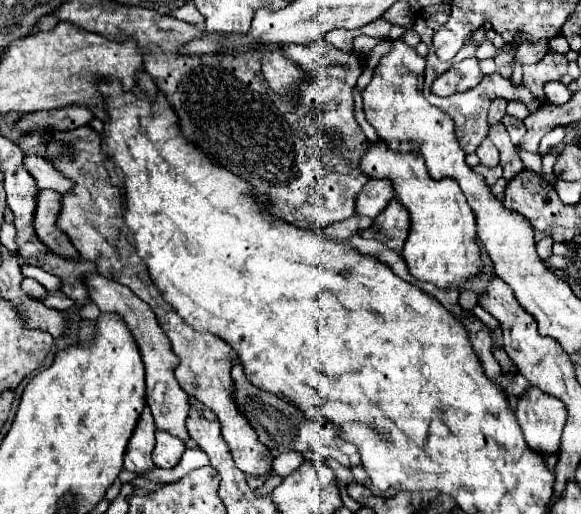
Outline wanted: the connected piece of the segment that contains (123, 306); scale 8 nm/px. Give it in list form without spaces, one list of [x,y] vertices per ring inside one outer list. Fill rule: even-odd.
[[[90,273],[86,283],[90,289],[90,299],[98,305],[98,309],[106,311],[106,313],[114,313],[124,323],[128,323],[128,329],[138,343],[138,349],[142,353],[142,361],[146,365],[146,403],[152,409],[156,427],[160,431],[166,431],[166,433],[182,439],[182,441],[188,441],[188,431],[184,425],[184,421],[188,417],[188,409],[190,409],[188,395],[184,393],[184,389],[178,385],[178,381],[174,377],[174,369],[178,367],[178,359],[172,353],[172,347],[170,347],[164,331],[160,329],[156,315],[152,313],[148,303],[138,299],[128,287],[124,287],[116,281],[108,281],[106,277],[102,277],[98,273]]]

